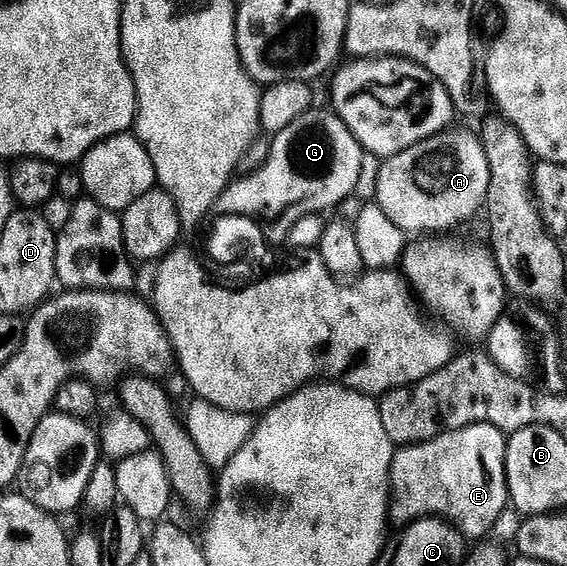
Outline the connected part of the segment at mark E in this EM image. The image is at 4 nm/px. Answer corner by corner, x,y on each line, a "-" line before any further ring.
476,424
468,428
450,430
427,442
401,447
394,455
390,473
392,501
389,513
401,524
420,518
445,518
458,527
467,539
493,535
496,520
511,505
510,489
506,483
506,444
508,438
492,424

